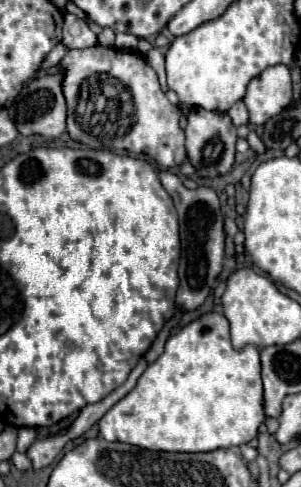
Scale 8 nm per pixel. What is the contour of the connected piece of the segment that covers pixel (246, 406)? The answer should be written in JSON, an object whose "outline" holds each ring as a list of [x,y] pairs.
{"outline":[[[205,313],[173,333],[163,355],[151,363],[139,377],[137,387],[115,403],[99,421],[99,433],[107,441],[121,441],[151,451],[215,451],[249,443],[257,437],[259,425],[265,421],[261,385],[259,349],[253,345],[235,351],[229,339],[229,321],[223,313]]]}

